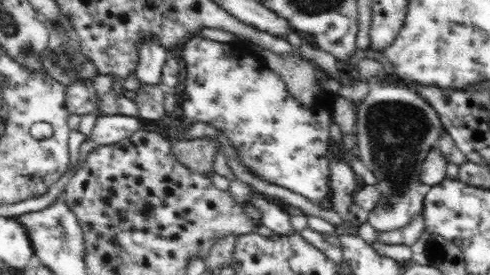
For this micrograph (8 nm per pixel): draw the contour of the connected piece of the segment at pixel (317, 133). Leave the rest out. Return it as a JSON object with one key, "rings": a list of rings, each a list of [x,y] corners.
{"rings":[[[194,35],[179,47],[179,55],[186,67],[186,83],[183,103],[177,109],[183,116],[186,127],[195,121],[211,123],[231,140],[239,150],[243,164],[261,179],[281,185],[311,201],[319,203],[331,196],[329,153],[329,126],[333,121],[331,109],[314,110],[313,106],[301,105],[286,88],[279,75],[266,65],[259,65],[257,59],[243,59],[241,67],[241,47],[230,43],[217,43]]]}

